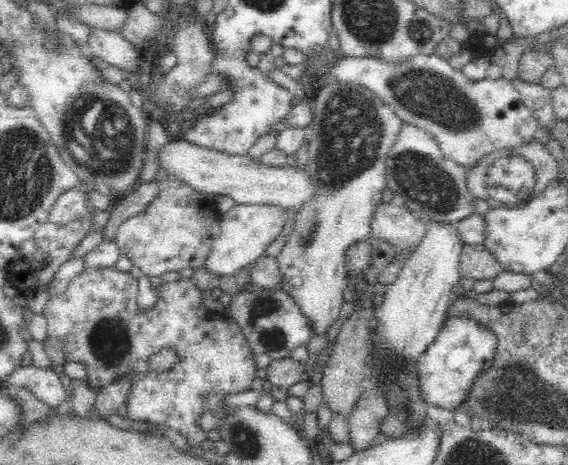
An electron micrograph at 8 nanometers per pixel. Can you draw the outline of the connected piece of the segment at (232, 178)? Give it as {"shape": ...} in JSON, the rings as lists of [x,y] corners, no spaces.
{"shape":[[[178,137],[172,139],[159,151],[160,166],[158,171],[162,168],[166,170],[166,177],[178,178],[188,184],[190,187],[205,193],[206,195],[228,195],[234,199],[236,204],[250,204],[250,205],[279,205],[286,210],[298,210],[300,205],[304,205],[310,201],[316,193],[316,188],[312,186],[312,180],[308,176],[307,168],[290,167],[284,165],[283,167],[268,167],[263,165],[258,160],[251,159],[249,155],[230,155],[225,152],[209,150],[205,147],[200,147],[195,143]]]}

